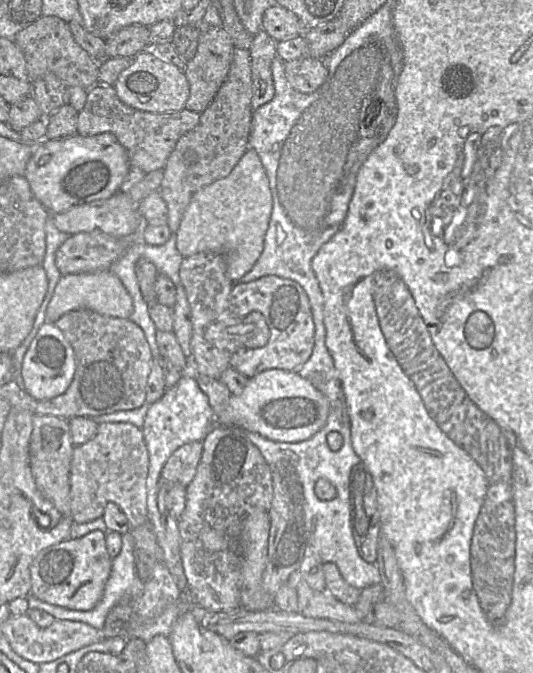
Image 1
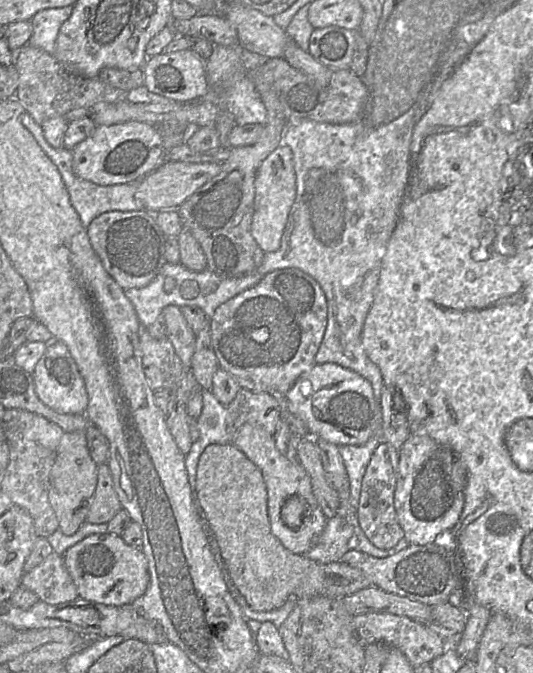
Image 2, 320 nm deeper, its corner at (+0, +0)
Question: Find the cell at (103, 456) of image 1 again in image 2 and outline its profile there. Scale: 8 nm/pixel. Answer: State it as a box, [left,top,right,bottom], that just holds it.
[86,464,122,524]

